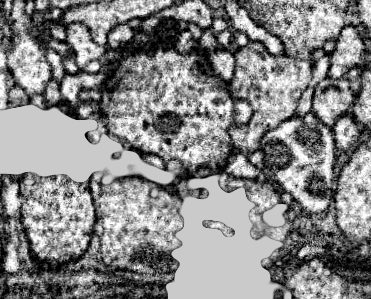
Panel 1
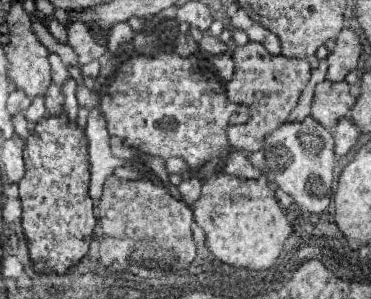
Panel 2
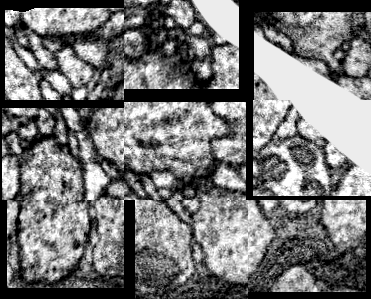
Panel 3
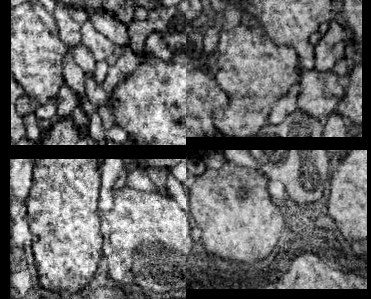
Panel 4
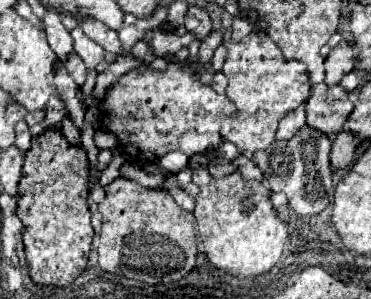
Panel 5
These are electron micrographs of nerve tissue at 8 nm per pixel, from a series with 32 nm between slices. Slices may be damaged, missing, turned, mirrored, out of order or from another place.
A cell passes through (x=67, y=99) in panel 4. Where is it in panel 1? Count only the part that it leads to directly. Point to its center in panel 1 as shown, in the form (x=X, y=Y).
(x=53, y=95)

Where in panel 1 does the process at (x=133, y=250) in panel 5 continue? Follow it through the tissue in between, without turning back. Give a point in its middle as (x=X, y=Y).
(x=146, y=229)

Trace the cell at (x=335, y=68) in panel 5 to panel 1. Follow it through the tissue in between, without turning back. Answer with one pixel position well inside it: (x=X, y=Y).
(x=349, y=50)

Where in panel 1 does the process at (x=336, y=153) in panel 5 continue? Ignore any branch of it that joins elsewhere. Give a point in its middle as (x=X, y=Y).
(x=347, y=131)

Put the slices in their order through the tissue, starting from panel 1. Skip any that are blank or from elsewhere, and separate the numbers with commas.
1, 2, 3, 4, 5

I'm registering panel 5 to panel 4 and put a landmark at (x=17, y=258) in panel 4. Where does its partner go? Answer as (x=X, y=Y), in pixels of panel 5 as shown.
(x=8, y=249)

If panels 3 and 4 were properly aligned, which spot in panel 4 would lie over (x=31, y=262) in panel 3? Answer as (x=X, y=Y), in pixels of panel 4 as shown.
(x=49, y=267)

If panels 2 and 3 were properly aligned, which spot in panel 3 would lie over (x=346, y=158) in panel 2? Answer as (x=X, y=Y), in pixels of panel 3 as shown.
(x=340, y=166)

